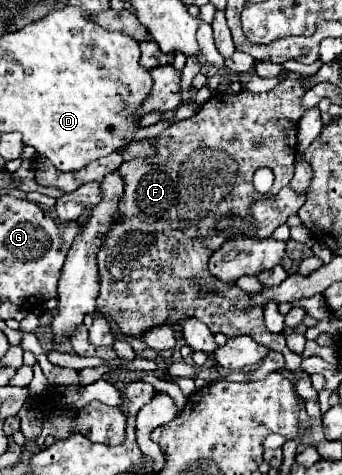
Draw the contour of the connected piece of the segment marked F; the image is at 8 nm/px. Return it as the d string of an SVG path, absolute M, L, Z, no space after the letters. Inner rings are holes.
M288 73L272 91L268 93L214 93L200 111L184 121L176 121L158 137L158 153L152 159L134 159L124 163L120 173L124 179L124 199L120 201L122 219L118 219L108 231L104 245L98 253L100 267L100 295L98 295L98 313L112 319L122 335L132 335L142 339L146 331L164 323L180 323L190 317L200 319L212 333L224 333L226 337L250 335L254 341L266 345L272 351L280 351L286 359L284 369L294 375L296 393L302 399L316 399L318 393L310 385L310 375L300 369L302 357L286 347L284 335L274 335L264 325L262 307L248 309L250 297L236 285L226 285L214 279L208 273L210 255L222 247L226 239L232 239L230 233L218 235L216 223L222 217L238 215L246 217L250 203L264 199L268 195L276 195L284 185L290 183L294 175L294 163L298 153L298 121L304 115L306 107L302 105L302 97L308 91L300 85L300 77L308 79L308 75ZM260 167L268 167L274 173L272 189L262 195L254 189L252 177ZM202 291L218 291L202 297Z

